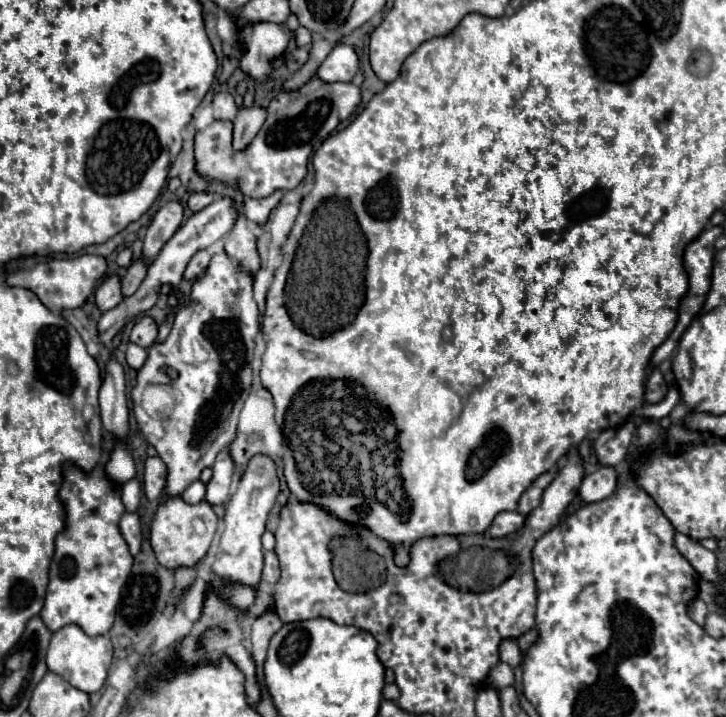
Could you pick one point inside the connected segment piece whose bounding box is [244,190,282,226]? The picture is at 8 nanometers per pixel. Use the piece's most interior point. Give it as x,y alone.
257,209

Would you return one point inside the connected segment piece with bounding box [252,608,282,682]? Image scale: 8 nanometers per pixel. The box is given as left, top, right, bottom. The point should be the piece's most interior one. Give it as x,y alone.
265,626

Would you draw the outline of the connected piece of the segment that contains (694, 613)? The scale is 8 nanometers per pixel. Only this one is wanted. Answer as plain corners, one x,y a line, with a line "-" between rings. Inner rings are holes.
700,598
692,600
690,606
688,606
688,614
690,614
690,618
692,618
698,626
704,626
704,620
706,620
708,612
710,612
708,604
706,604
704,600
700,600

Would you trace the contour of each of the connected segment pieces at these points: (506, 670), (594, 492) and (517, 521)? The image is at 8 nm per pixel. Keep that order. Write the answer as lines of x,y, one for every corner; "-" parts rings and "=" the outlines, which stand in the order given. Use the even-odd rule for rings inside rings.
500,662
496,664
496,670
492,670
492,674
488,676
488,684
496,690
500,688
506,688
506,686
514,686
514,672
508,664
=
602,466
596,472
584,476
582,486
578,490
584,502
600,502
608,498
618,486
618,472
612,466
=
500,512
490,526
490,536
504,538
504,536
516,532
524,524
524,520
526,520
526,516
522,516
520,512

